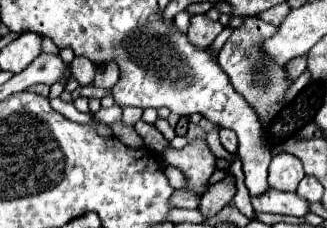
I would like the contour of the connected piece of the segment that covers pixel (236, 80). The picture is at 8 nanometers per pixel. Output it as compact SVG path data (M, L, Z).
M248 17L238 29L234 29L230 39L224 43L224 47L218 53L220 67L230 77L232 87L256 111L266 137L268 137L268 127L270 127L272 119L276 117L276 113L282 109L282 105L286 101L286 91L292 85L292 81L286 77L286 67L280 67L266 53L262 53L262 43L266 39L270 39L276 31L278 29L274 25L270 25L270 23L262 21L262 19L256 19L256 17Z

